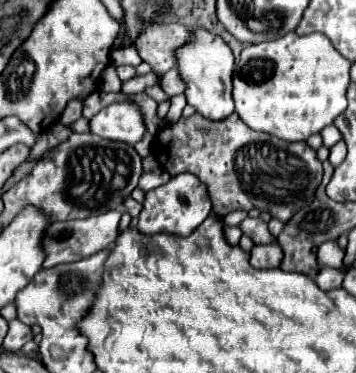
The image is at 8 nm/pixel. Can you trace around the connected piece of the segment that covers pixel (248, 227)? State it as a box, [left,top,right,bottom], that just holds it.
[240,218,274,244]

